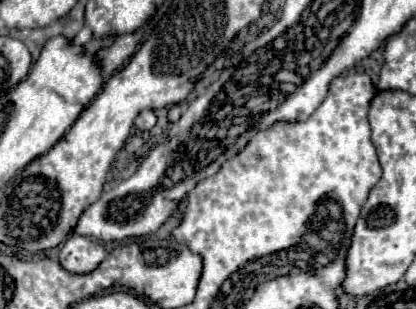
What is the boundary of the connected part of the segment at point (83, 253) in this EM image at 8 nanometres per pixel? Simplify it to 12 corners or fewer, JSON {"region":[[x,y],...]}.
{"region":[[74,232],[58,258],[68,272],[92,272],[106,248]]}

